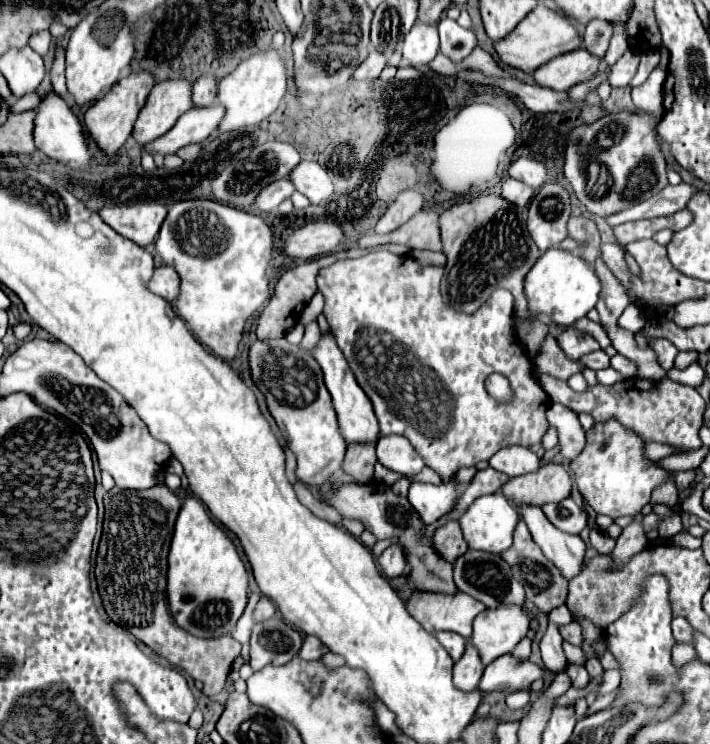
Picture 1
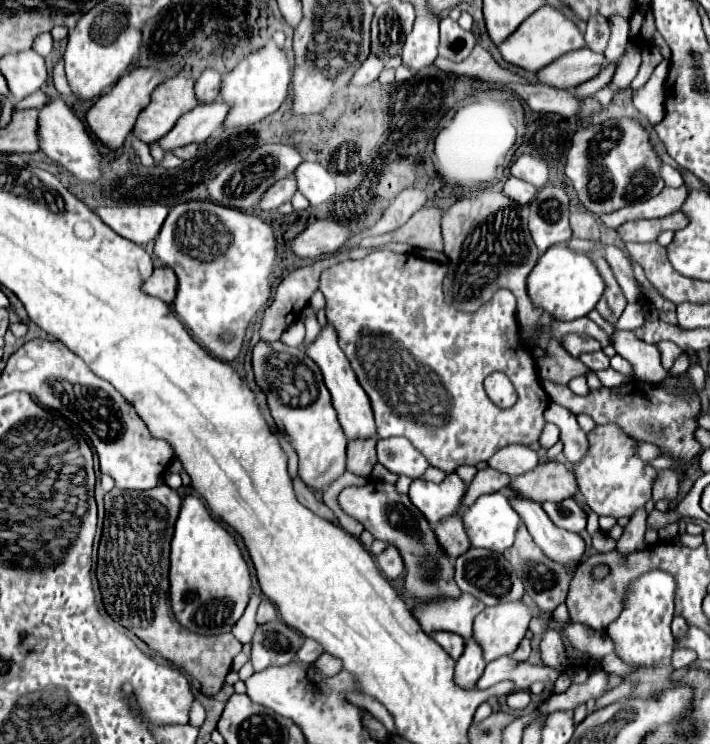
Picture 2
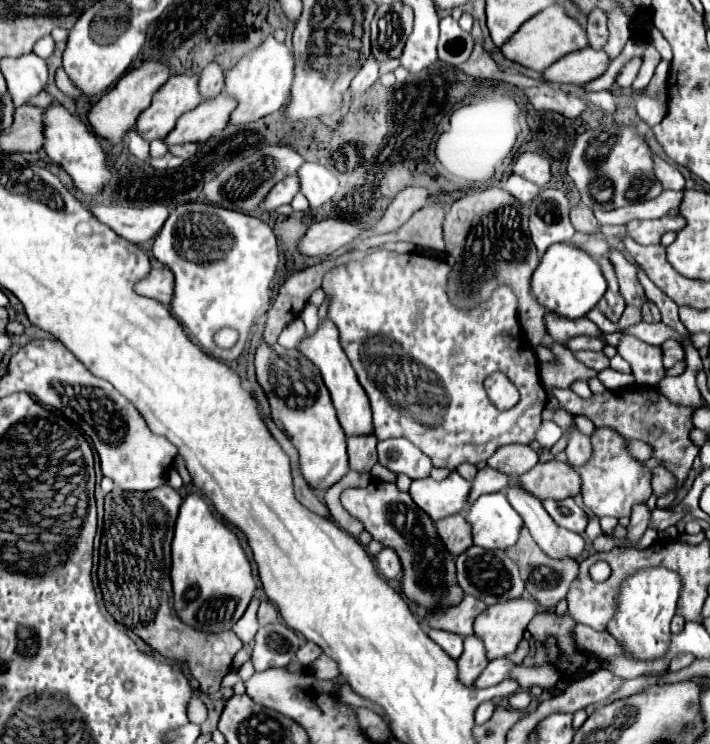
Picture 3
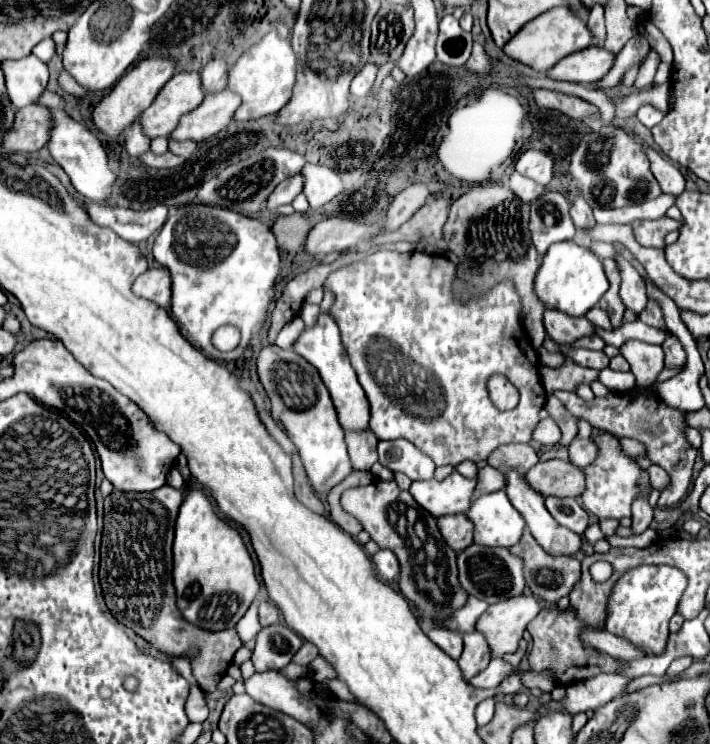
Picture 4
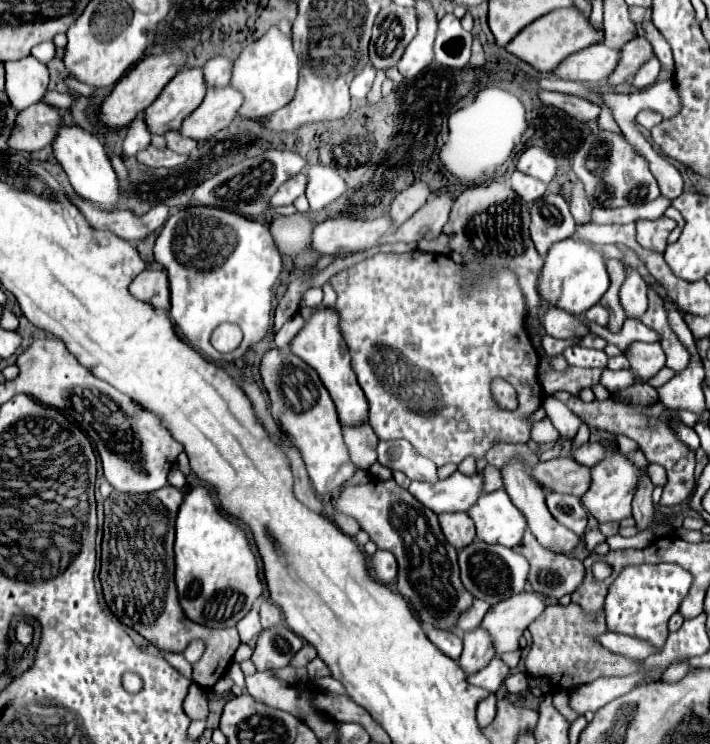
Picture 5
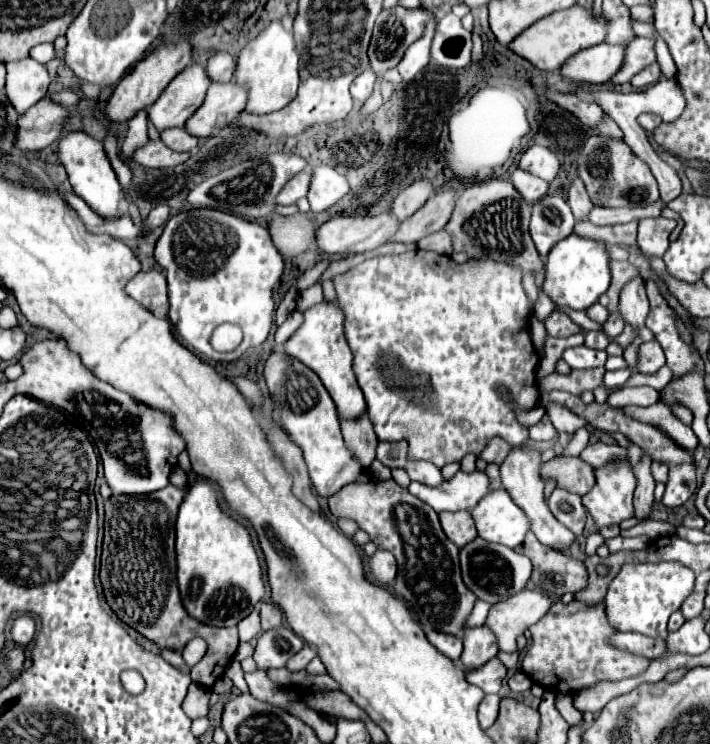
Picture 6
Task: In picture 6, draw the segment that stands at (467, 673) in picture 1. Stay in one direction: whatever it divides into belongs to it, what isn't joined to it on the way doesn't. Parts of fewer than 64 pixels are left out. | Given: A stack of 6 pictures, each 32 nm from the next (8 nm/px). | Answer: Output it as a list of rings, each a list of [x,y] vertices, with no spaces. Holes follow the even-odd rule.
[[[476,626],[464,630],[464,652],[460,662],[464,668],[478,668],[484,660],[490,660],[498,654],[498,640],[488,626]]]

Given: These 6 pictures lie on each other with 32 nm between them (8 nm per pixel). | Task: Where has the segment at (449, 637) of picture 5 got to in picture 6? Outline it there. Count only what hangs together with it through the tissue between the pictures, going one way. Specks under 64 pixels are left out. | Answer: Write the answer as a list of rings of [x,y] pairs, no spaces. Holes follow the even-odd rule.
[[[428,632],[428,642],[450,660],[458,660],[462,654],[462,638],[458,636],[444,636],[444,632]]]

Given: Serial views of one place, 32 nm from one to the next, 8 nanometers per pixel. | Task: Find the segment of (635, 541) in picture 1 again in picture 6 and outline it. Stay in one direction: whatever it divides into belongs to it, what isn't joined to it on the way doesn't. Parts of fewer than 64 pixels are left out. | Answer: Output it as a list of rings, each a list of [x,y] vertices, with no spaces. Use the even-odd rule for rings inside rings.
[[[644,450],[640,462],[634,466],[634,476],[638,480],[636,492],[634,492],[634,508],[636,508],[636,518],[642,520],[650,514],[650,506],[654,502],[654,478],[650,472],[650,454]]]

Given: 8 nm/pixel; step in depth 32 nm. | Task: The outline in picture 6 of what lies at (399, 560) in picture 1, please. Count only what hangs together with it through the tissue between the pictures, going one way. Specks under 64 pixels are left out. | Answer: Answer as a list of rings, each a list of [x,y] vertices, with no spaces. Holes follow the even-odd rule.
[[[376,550],[376,554],[368,560],[370,580],[376,586],[392,586],[396,578],[396,558],[386,550]]]

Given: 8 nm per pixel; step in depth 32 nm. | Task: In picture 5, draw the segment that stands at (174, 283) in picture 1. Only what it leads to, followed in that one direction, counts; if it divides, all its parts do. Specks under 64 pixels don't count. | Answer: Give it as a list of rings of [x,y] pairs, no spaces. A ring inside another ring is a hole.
[[[144,270],[130,282],[128,290],[134,298],[144,300],[154,308],[170,308],[168,276],[164,270]]]

